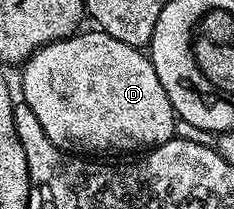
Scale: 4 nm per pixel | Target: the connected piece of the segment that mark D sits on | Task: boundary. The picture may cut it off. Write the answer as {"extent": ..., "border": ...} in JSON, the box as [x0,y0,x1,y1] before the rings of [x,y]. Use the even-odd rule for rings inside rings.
{"extent":[20,28,179,156],"border":[[[100,28],[92,29],[78,32],[71,38],[61,38],[58,42],[49,42],[46,46],[38,46],[37,51],[30,58],[25,59],[20,67],[20,70],[22,69],[20,97],[27,104],[27,108],[31,108],[31,112],[35,112],[35,120],[39,120],[39,128],[43,128],[43,132],[47,132],[47,140],[51,140],[51,144],[55,144],[61,150],[68,151],[73,148],[69,146],[78,146],[81,150],[90,150],[93,153],[90,155],[93,156],[105,156],[108,150],[148,152],[153,147],[161,146],[164,142],[172,140],[176,131],[173,129],[179,126],[179,122],[173,113],[173,105],[163,88],[163,84],[159,84],[159,76],[155,72],[152,61],[138,47],[123,44],[123,40],[115,40],[115,36],[105,33]]]}

